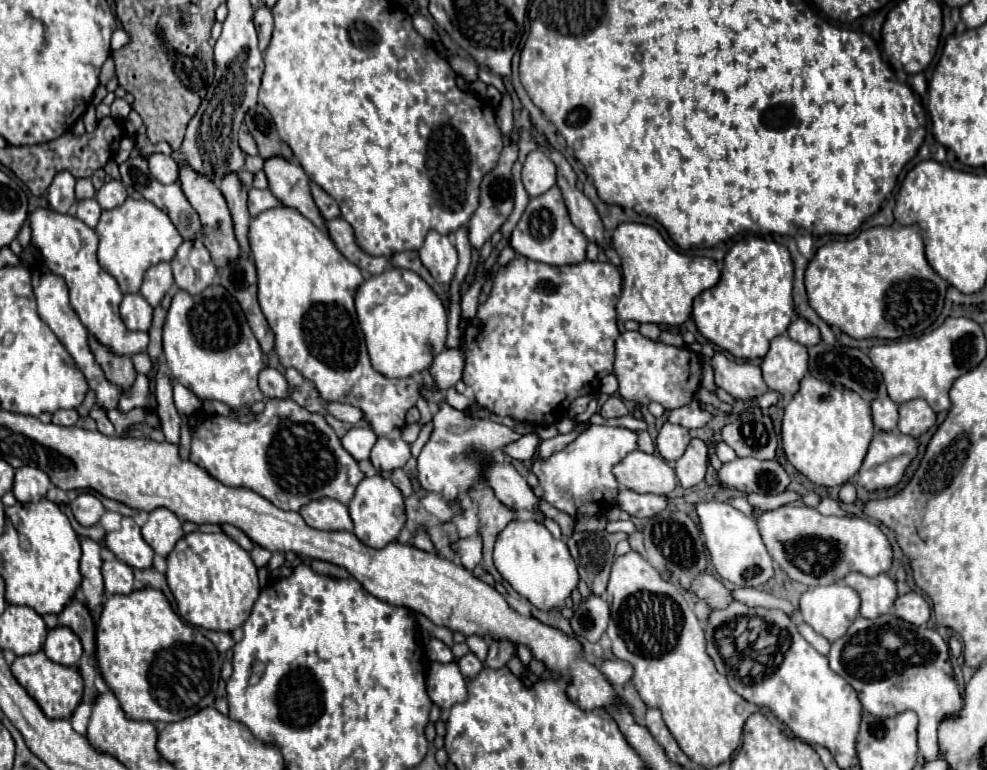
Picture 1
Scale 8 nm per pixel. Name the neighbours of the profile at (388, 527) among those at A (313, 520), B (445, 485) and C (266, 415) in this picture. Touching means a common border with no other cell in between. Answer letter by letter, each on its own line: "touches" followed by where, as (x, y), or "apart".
A: touches (350, 518)
B: apart
C: touches (354, 490)

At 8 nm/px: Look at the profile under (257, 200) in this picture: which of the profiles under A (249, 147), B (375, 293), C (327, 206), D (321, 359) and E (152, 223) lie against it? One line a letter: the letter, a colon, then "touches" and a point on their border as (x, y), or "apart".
A: apart
B: apart
C: apart
D: touches (265, 210)
E: apart

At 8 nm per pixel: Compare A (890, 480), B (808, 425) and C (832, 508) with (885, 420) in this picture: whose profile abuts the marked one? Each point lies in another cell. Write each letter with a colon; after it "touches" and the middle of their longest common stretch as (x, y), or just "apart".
A: touches (885, 430)
B: touches (871, 417)
C: apart

